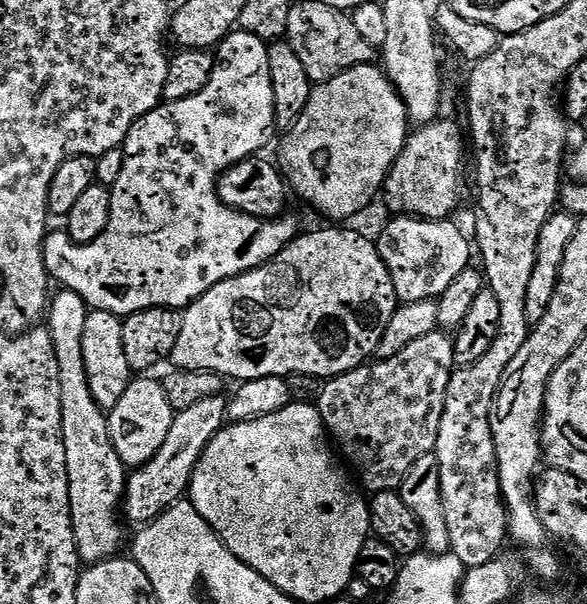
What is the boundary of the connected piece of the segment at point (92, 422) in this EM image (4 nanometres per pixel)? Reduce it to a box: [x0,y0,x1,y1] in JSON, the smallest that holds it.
[48,289,122,534]

